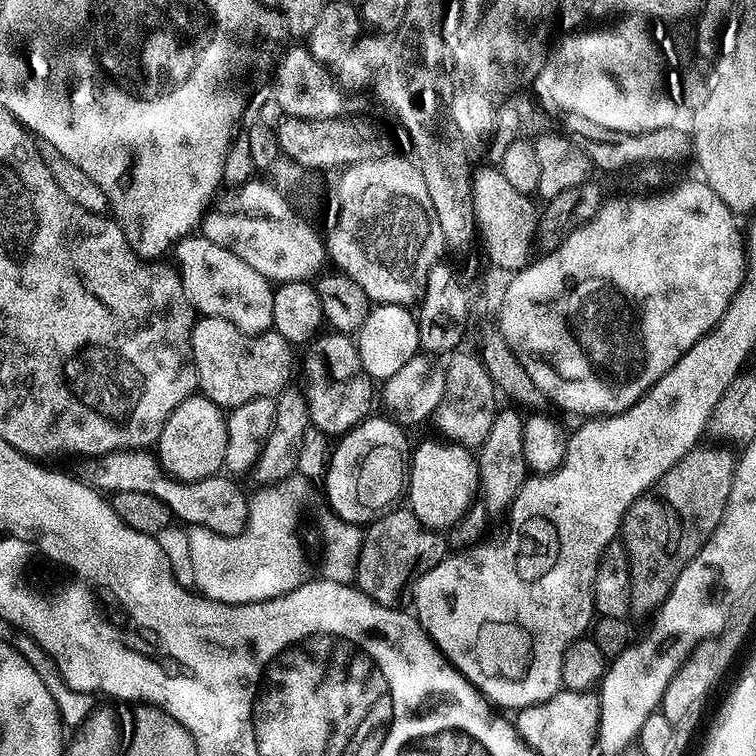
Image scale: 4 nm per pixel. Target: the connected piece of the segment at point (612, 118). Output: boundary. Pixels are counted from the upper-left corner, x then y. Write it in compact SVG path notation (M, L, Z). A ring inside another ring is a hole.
M628 14L625 20L609 28L596 26L593 32L576 32L555 41L542 70L536 76L534 96L548 110L561 108L580 120L589 120L600 128L609 128L612 134L647 134L654 130L673 127L677 123L678 96L668 89L664 77L664 56L648 29L649 21L640 14Z

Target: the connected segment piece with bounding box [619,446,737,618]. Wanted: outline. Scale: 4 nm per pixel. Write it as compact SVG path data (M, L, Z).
M697 446L674 462L643 496L637 496L620 522L619 539L628 559L628 606L633 617L648 618L655 613L678 574L702 550L722 518L737 457L730 456L725 447L712 447L716 448Z

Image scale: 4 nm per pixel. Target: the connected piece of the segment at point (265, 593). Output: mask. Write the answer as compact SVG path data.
M293 474L284 480L277 481L275 484L265 485L259 487L255 495L252 494L249 497L247 524L245 524L243 530L236 535L222 535L216 531L210 530L208 527L198 527L191 525L188 531L188 543L189 553L192 565L193 574L193 587L200 592L201 595L206 596L214 601L226 602L227 604L249 604L252 601L264 601L269 600L272 597L280 597L282 594L289 593L290 590L296 589L298 586L305 583L310 578L310 566L308 564L308 558L306 556L306 550L302 544L300 534L298 532L298 524L300 522L300 512L304 506L304 502L307 500L310 494L310 488L306 484L305 480L299 477L298 474Z

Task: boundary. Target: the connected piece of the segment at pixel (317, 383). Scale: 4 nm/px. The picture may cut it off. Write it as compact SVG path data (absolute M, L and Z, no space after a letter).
M348 334L317 335L307 345L304 356L304 372L308 375L306 395L313 429L325 432L331 438L339 438L349 432L355 424L367 420L373 411L374 381L366 374L362 358L356 349L356 341Z

